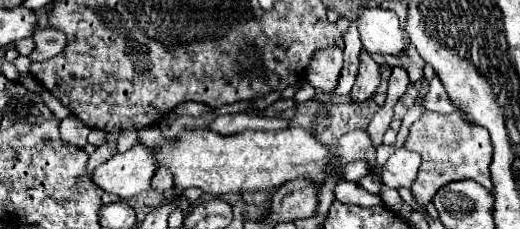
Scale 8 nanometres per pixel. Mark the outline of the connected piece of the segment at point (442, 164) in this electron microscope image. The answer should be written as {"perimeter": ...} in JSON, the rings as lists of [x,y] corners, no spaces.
{"perimeter":[[[425,111],[409,129],[407,141],[403,145],[405,149],[419,151],[421,155],[421,167],[419,175],[413,183],[413,195],[419,201],[419,205],[431,203],[435,191],[441,185],[447,185],[451,181],[463,181],[473,179],[479,185],[483,185],[487,191],[493,191],[493,183],[489,177],[489,163],[491,163],[491,139],[487,135],[487,129],[471,125],[465,121],[463,113],[453,111],[451,115],[441,115],[433,111]]]}

